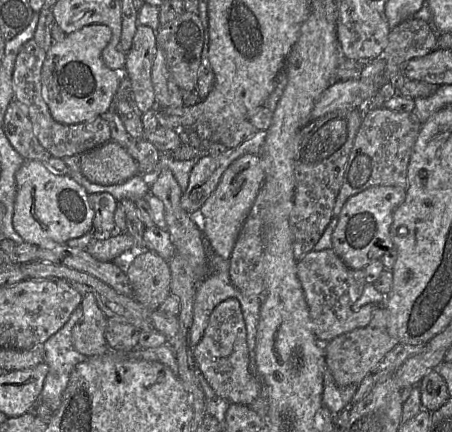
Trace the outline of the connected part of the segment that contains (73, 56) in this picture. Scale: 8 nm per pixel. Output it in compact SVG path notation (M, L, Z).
M91 24L66 34L60 42L53 42L46 52L41 71L42 93L55 121L61 124L88 122L114 106L121 74L108 68L101 57L111 36L109 27Z

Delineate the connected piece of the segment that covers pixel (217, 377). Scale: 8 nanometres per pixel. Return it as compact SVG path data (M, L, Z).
M228 298L215 307L201 340L191 351L198 372L204 376L217 396L230 404L248 406L258 398L260 383L248 368L246 328L237 299Z

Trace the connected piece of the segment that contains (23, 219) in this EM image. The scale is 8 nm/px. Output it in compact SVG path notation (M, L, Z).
M26 160L16 172L15 179L13 227L24 242L37 246L65 244L93 230L95 212L89 202L89 193L69 175L56 174L41 161Z

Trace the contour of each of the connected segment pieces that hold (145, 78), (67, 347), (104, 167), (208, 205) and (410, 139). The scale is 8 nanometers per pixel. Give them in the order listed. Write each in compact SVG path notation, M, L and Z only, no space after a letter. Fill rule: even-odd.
M138 24L123 72L130 79L133 99L142 114L155 107L151 76L156 51L156 32Z
M79 306L71 314L65 325L52 335L42 346L43 362L48 367L48 373L40 394L39 403L46 405L53 413L61 404L74 367L88 357L79 353L72 344L72 329L82 316Z
M112 140L81 154L80 170L92 183L108 186L138 174L136 161Z
M245 154L234 160L222 175L216 189L198 211L202 233L214 253L229 259L242 225L264 182L259 155Z
M382 107L364 111L336 197L333 217L338 219L345 202L369 187L383 185L406 189L408 164L420 128L421 123L414 111L395 112Z

